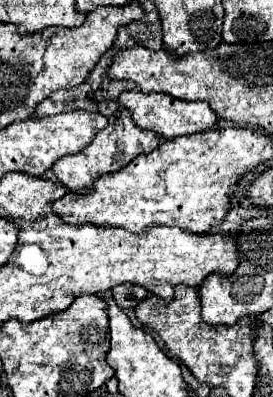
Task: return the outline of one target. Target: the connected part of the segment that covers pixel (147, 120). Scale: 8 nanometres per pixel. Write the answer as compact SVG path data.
M131 89L131 91L121 93L119 105L131 111L131 119L137 127L155 131L163 139L173 139L173 137L189 135L189 133L203 133L203 131L213 129L213 125L217 123L217 113L205 101L191 103L191 101L173 99L173 97L163 95L163 93L147 93L145 95L139 89Z

